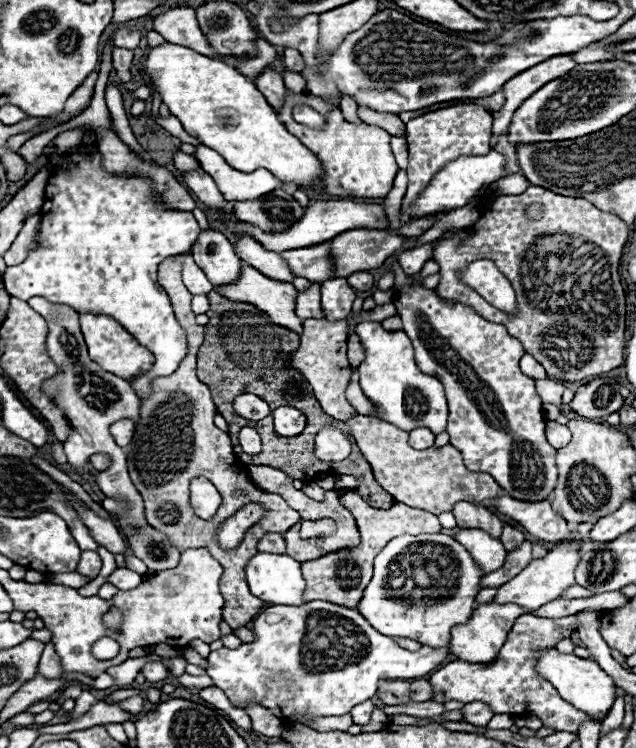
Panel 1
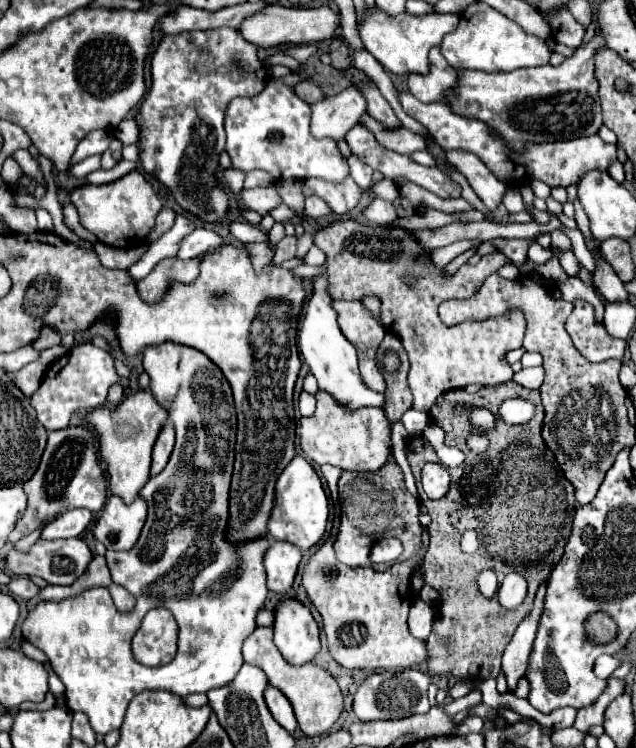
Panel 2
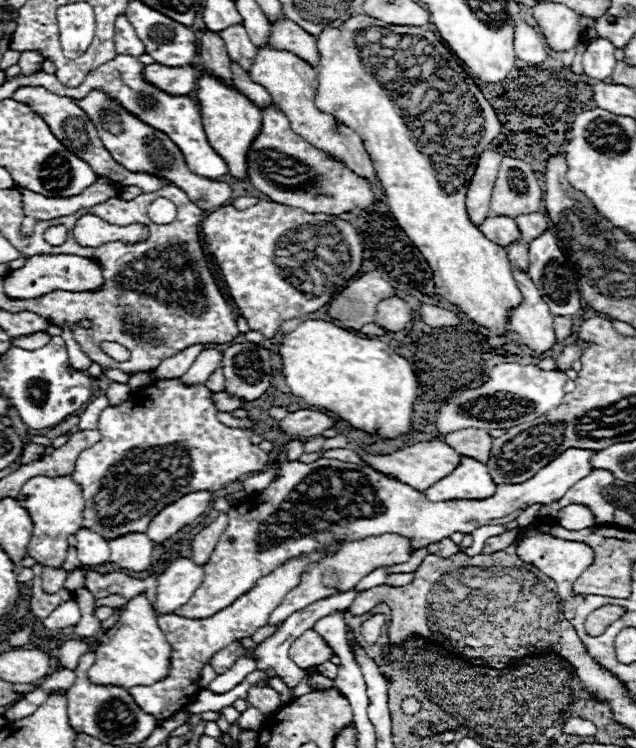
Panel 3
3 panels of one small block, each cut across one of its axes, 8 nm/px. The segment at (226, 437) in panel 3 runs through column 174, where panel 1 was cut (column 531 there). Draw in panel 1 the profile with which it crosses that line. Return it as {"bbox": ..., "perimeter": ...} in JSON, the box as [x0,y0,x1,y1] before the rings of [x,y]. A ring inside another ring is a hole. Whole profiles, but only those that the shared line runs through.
{"bbox":[392,282,558,500],"perimeter":[[[414,282],[406,288],[392,286],[394,304],[398,316],[402,318],[404,332],[410,336],[418,368],[424,374],[436,376],[448,396],[450,418],[446,432],[450,434],[450,444],[454,444],[464,458],[466,468],[474,472],[488,472],[508,496],[518,500],[544,500],[554,490],[558,470],[554,464],[556,448],[552,448],[544,434],[544,414],[542,400],[536,394],[534,380],[520,372],[518,362],[524,356],[524,348],[520,340],[506,332],[504,324],[494,324],[484,320],[474,312],[474,308],[460,304],[456,300],[444,300],[436,294],[436,290],[426,288],[420,282]]]}

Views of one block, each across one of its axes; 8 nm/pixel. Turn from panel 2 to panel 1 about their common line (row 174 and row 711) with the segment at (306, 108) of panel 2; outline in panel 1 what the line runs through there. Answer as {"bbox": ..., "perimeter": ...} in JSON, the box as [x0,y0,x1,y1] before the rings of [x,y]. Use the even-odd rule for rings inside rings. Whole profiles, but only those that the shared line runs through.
{"bbox":[206,600,452,724],"perimeter":[[[312,600],[312,602],[306,602],[306,604],[302,604],[302,606],[270,606],[270,608],[266,608],[262,614],[256,616],[256,620],[254,620],[254,634],[258,636],[256,642],[242,644],[240,648],[234,648],[234,650],[230,650],[230,648],[220,648],[220,650],[210,652],[210,656],[208,656],[210,666],[206,668],[206,672],[208,672],[208,676],[214,680],[214,686],[222,688],[222,690],[226,692],[226,696],[234,702],[234,706],[244,708],[244,702],[254,702],[254,704],[260,704],[260,706],[268,708],[274,716],[280,716],[280,718],[284,718],[284,720],[290,722],[290,724],[292,724],[292,722],[304,724],[304,722],[306,722],[308,718],[312,718],[312,716],[342,716],[342,714],[350,712],[356,704],[360,704],[360,702],[372,698],[372,696],[376,694],[378,682],[380,682],[382,678],[388,678],[388,680],[392,680],[392,678],[408,680],[408,678],[422,678],[422,676],[428,676],[428,674],[432,674],[438,666],[442,666],[442,664],[450,658],[450,654],[452,654],[452,652],[450,652],[450,644],[444,646],[444,648],[432,648],[432,646],[422,644],[422,648],[416,650],[416,652],[404,650],[404,648],[400,648],[390,636],[384,636],[384,634],[380,634],[376,628],[372,628],[372,626],[362,618],[360,612],[348,610],[348,608],[338,608],[336,604],[330,604],[330,602],[324,602],[324,600]]]}

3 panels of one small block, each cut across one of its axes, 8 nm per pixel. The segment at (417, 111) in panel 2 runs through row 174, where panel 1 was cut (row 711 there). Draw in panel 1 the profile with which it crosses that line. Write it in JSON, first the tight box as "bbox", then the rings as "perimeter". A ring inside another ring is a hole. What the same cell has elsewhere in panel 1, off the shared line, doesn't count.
{"bbox":[430,614,590,732],"perimeter":[[[524,614],[516,620],[512,630],[508,632],[506,644],[498,652],[498,656],[488,664],[468,664],[464,660],[454,660],[444,664],[438,672],[430,676],[430,682],[434,684],[434,698],[438,702],[448,700],[460,700],[464,704],[482,700],[486,702],[496,714],[536,714],[544,726],[554,726],[556,730],[564,732],[578,732],[580,724],[590,720],[584,712],[576,710],[572,704],[560,698],[556,688],[546,682],[536,670],[538,656],[554,648],[560,640],[570,638],[572,632],[578,628],[578,616],[564,616],[564,618],[540,618],[534,614]]]}

